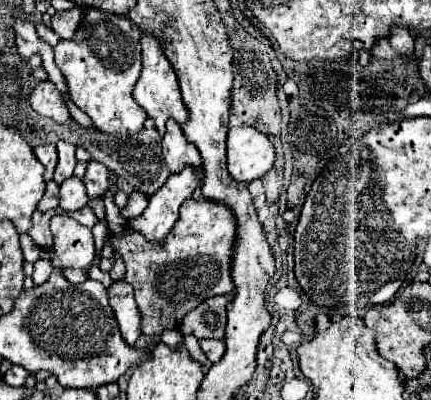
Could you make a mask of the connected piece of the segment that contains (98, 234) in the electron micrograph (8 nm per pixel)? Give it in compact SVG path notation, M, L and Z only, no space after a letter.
M99 220L91 230L95 239L95 254L101 256L104 238L109 233L107 222L105 220Z

